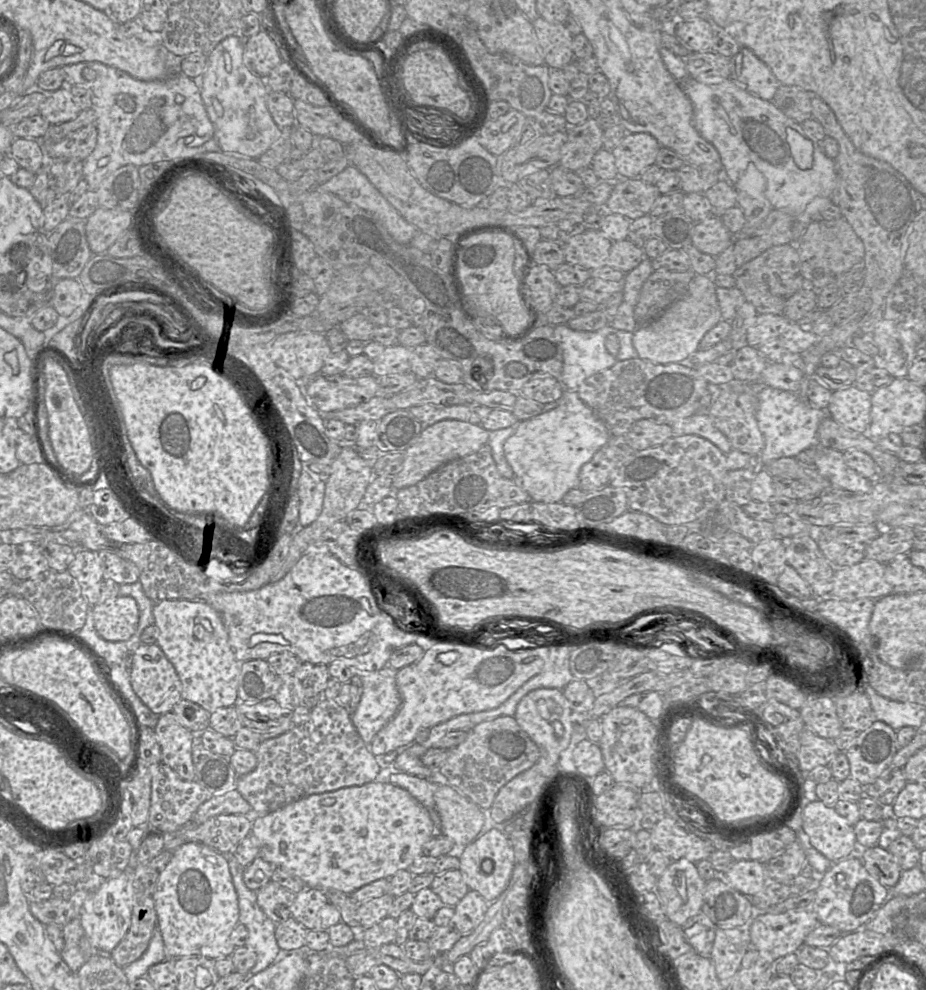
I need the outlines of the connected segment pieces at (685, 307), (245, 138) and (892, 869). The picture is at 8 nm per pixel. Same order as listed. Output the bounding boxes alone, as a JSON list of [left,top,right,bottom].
[[633,274,722,364],[198,35,285,159],[858,845,901,888]]

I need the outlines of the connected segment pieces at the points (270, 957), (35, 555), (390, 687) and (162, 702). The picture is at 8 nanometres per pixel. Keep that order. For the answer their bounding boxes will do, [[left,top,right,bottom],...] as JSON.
[[223,854,282,974],[9,543,49,581],[351,665,401,746],[130,643,182,715]]

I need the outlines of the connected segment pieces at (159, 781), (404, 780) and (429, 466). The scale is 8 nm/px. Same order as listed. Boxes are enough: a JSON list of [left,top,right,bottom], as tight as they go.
[[148,762,214,833],[389,772,440,832],[393,420,490,493]]

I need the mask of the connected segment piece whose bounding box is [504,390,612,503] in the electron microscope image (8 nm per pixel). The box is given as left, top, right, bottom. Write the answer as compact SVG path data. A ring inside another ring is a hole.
M564 390L555 409L518 422L515 433L504 443L504 455L516 480L530 495L531 501L556 503L561 502L568 491L577 487L583 465L611 437L608 427L580 399L578 393Z

